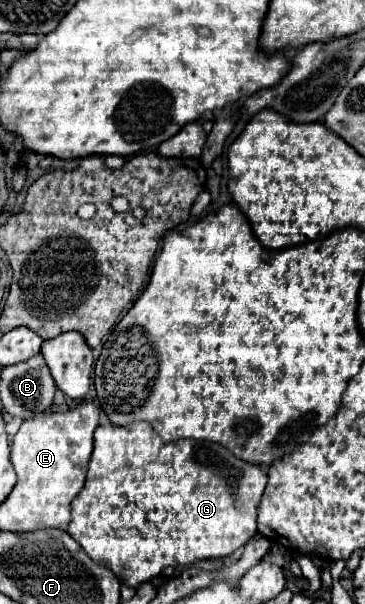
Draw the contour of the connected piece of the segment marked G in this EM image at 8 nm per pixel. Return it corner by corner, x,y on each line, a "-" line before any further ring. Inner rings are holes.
150,423
100,425
94,433
94,453
84,489
72,501
68,533
98,565
108,567
120,583
138,587
152,581
164,567
190,565
200,559
232,555
256,535
256,509
268,475
252,463
240,461
212,441
182,439
164,443

